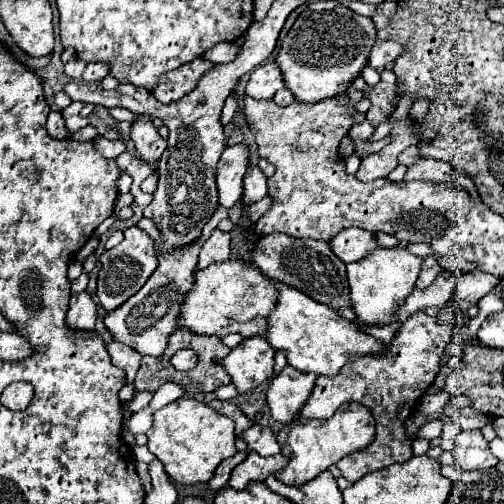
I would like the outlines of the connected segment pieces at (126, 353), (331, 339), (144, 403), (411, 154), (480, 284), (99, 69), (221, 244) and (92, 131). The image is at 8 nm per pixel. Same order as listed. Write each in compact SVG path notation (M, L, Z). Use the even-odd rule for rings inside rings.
M111 340L109 346L109 356L111 356L111 362L117 366L117 368L123 368L125 374L127 374L127 384L131 384L135 380L135 374L139 370L139 360L141 360L141 354L135 352L133 348L117 342L117 340Z
M275 282L275 290L277 290L277 304L269 314L269 326L267 326L265 338L275 350L285 352L287 364L291 364L293 368L301 372L335 376L353 354L385 352L383 342L375 340L369 334L359 332L355 322L345 320L343 316L333 312L329 306L311 300L303 292L291 286L285 286L283 282Z
M147 390L139 392L139 394L137 394L137 398L131 402L131 412L139 412L139 410L147 408L147 406L149 406L149 402L151 402L151 398L153 398L153 394L151 394L151 392L147 392Z
M413 145L405 149L398 156L398 163L408 167L411 164L414 164L419 158L420 158L419 149L417 148L417 145Z
M479 270L461 276L457 290L453 294L451 308L459 310L459 312L467 312L469 304L477 304L485 294L495 290L499 282L501 282L501 278L493 278L493 274L485 274Z
M93 62L93 64L87 64L81 80L83 80L83 82L101 82L107 74L109 74L107 62L105 62L105 64L103 64L103 62L101 62L101 64L99 64L99 62Z
M215 228L211 236L201 246L201 254L197 258L197 268L207 268L213 262L223 262L231 258L231 236Z
M88 125L84 128L79 129L77 132L74 132L70 139L79 142L92 141L97 135L98 132L96 128Z

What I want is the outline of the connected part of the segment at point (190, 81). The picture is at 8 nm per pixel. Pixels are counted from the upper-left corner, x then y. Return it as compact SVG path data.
M195 58L193 62L187 62L185 66L177 68L177 70L169 70L169 74L161 76L157 90L153 90L153 96L162 104L175 102L181 96L189 94L197 86L199 78L211 68L213 68L211 62Z

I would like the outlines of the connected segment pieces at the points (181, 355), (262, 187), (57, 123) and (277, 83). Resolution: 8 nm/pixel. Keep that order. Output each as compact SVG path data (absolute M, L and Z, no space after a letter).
M189 349L179 350L173 356L173 366L179 371L188 371L195 367L197 363L197 356L195 353L191 353Z
M249 164L249 170L245 172L245 178L243 178L243 186L245 186L245 192L243 192L243 202L257 202L261 198L267 196L267 178L265 174Z
M52 110L48 114L46 129L53 139L63 140L71 136L71 132L66 128L61 113L57 111Z
M275 62L263 64L255 68L249 76L249 82L245 86L245 96L255 98L255 100L271 100L277 90L285 88L281 70Z

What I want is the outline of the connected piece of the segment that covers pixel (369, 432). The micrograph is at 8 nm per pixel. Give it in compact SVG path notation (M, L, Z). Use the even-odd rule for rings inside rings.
M345 404L341 406L327 424L315 424L305 418L295 418L293 422L285 424L279 434L277 442L281 444L281 452L289 460L283 470L275 474L277 480L289 486L301 486L309 480L313 480L317 474L325 472L331 464L337 464L343 456L353 454L357 450L367 448L375 438L375 420L371 412L361 404Z

